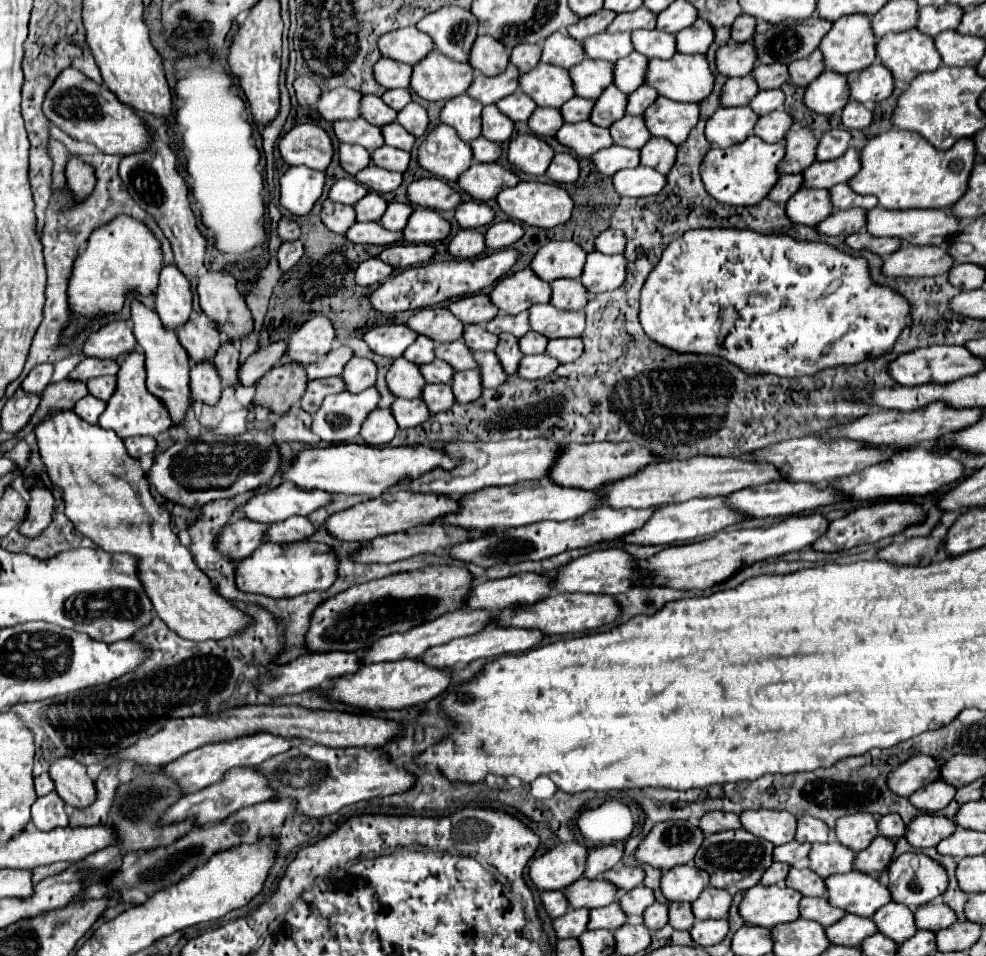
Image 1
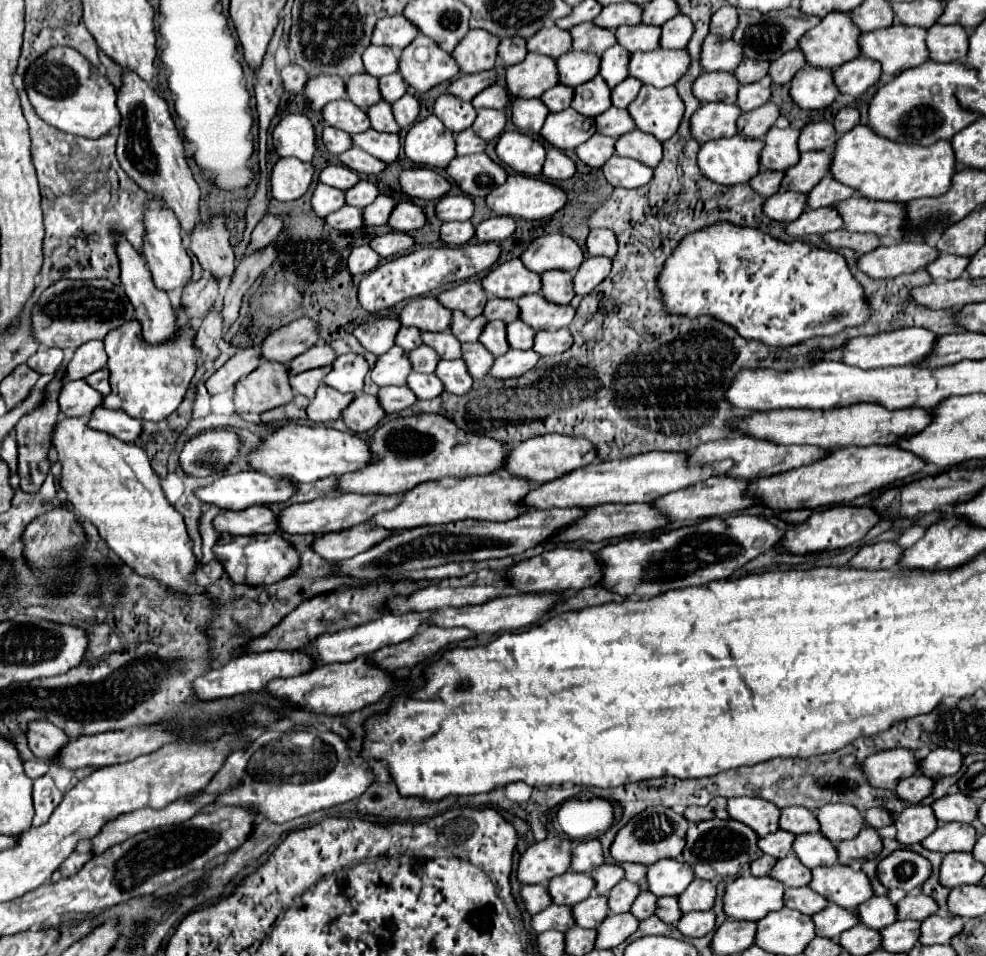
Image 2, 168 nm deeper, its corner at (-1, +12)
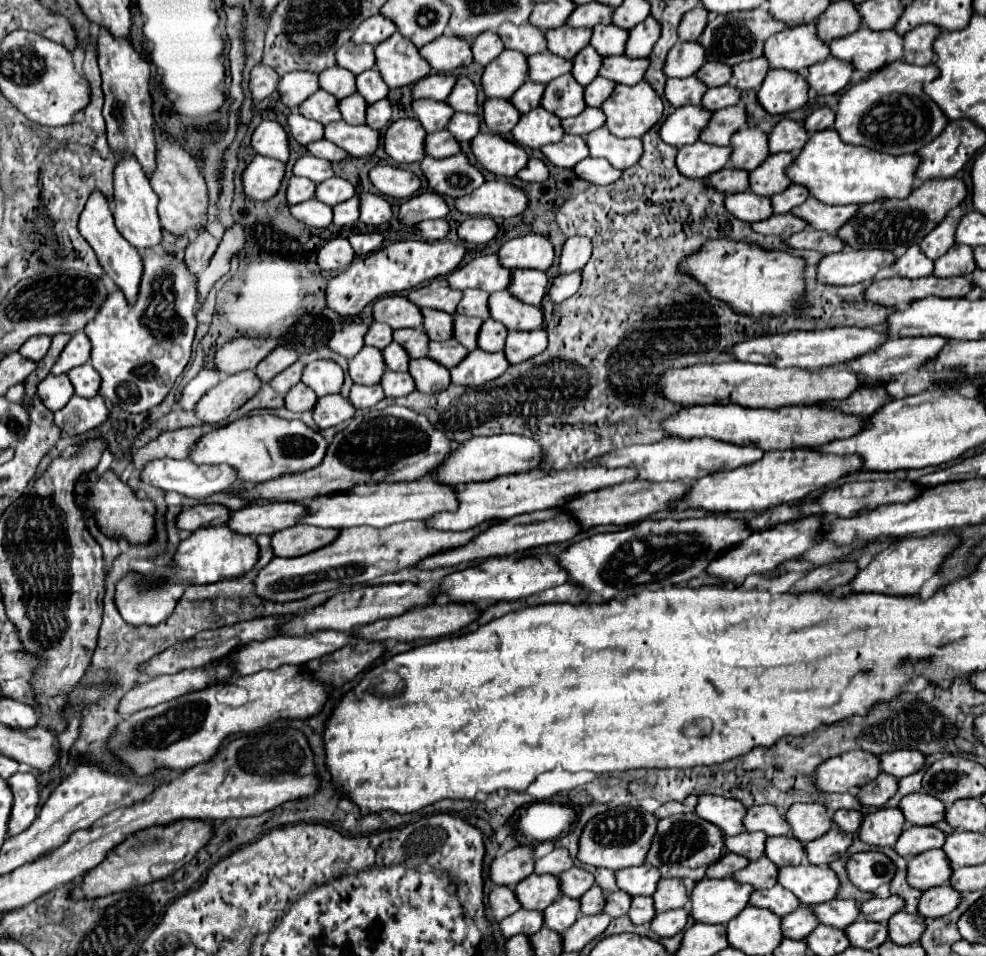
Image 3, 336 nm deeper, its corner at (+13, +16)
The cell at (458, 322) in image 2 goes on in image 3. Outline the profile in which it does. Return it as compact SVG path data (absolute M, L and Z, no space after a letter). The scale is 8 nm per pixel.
M424 308L424 330L430 340L450 340L454 336L454 318L452 314L438 312L434 308Z

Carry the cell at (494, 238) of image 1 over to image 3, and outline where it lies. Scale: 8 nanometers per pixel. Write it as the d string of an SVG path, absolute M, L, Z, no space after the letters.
M466 218L458 226L458 238L468 244L486 244L498 232L498 226L492 218Z

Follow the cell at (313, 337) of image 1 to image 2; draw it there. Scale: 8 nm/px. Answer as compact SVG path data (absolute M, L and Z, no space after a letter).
M300 318L288 326L270 332L260 344L260 358L270 362L288 364L294 356L300 356L318 340L316 322Z

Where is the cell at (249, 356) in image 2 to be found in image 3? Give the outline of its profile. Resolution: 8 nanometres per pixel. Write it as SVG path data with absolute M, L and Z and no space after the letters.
M202 368L184 388L182 392L182 398L180 398L180 406L184 410L192 410L198 400L210 390L214 388L216 384L220 382L220 372L216 368Z

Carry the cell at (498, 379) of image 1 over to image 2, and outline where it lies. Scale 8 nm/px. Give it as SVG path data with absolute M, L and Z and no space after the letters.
M462 344L462 360L466 362L466 368L472 378L486 378L488 368L492 366L492 354L482 344Z

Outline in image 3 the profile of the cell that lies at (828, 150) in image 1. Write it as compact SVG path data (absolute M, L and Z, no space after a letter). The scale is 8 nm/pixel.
M782 118L770 134L770 152L772 154L776 152L798 154L802 150L802 144L806 144L806 140L808 140L808 132L802 122Z

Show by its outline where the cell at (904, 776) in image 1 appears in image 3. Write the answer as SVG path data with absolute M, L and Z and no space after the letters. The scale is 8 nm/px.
M854 750L822 762L816 770L816 786L822 792L856 792L878 774L878 756Z

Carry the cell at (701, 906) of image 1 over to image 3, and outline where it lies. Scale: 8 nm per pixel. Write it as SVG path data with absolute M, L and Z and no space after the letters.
M678 878L660 880L658 888L652 896L654 908L656 908L656 912L666 912L666 910L672 910L672 908L684 908L686 896L688 896L688 890L686 890L682 880L678 880Z

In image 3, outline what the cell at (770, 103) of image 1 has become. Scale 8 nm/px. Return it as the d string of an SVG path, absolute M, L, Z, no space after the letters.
M726 84L722 88L710 88L702 98L702 106L706 110L710 110L710 112L716 112L716 110L722 110L722 108L738 104L740 94L742 92L738 92L738 88L730 88L730 84Z

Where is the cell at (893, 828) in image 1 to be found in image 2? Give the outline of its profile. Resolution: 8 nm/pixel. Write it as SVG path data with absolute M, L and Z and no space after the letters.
M870 808L864 812L864 822L872 828L882 828L892 824L892 816L890 812L884 812L884 808Z

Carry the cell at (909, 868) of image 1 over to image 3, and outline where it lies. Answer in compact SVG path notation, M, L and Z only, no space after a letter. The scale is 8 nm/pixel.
M878 850L852 854L846 864L850 880L864 892L872 892L880 884L890 884L896 874L896 864Z

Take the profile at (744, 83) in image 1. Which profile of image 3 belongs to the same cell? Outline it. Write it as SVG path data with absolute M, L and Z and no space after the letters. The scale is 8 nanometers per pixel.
M688 76L688 78L668 78L664 94L668 98L668 102L672 106L684 106L684 104L702 104L702 96L706 94L706 86L700 84L700 80L696 80L696 76Z

